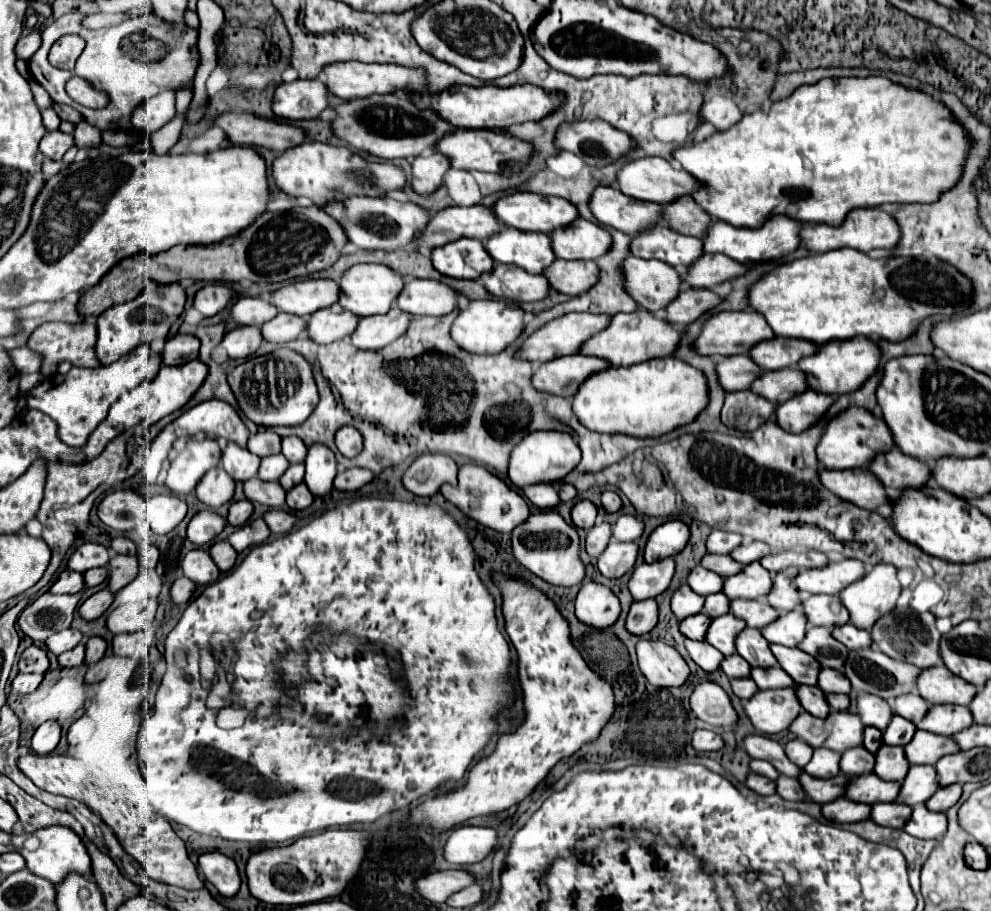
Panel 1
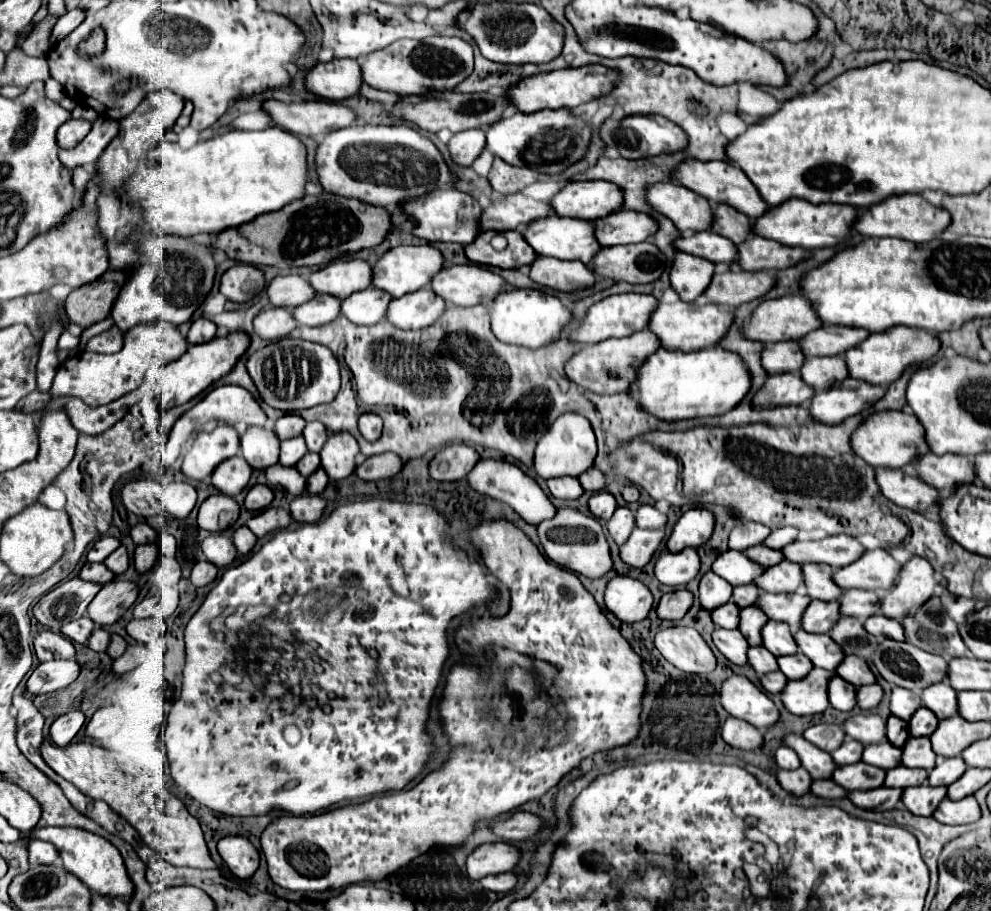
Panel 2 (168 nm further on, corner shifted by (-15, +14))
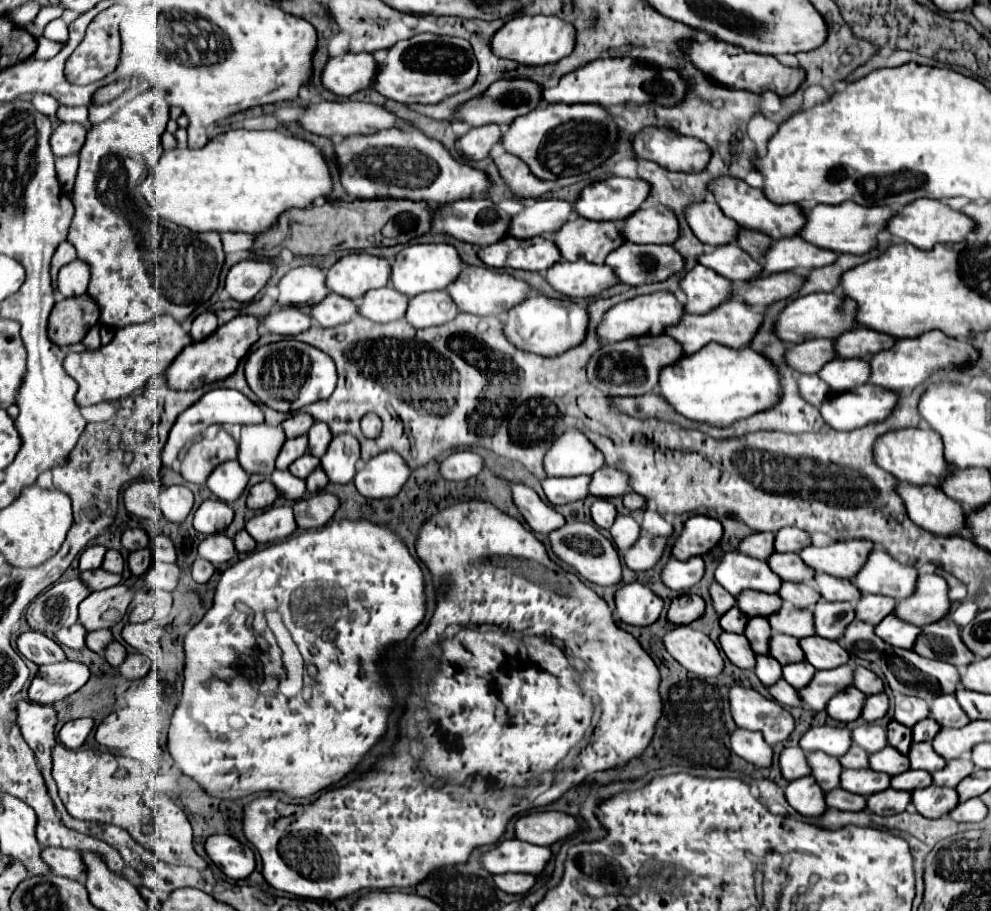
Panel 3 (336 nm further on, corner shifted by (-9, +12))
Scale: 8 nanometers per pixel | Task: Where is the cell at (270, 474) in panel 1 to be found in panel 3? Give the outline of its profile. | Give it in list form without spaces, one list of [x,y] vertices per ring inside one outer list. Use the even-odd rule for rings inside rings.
[[[307,435],[287,439],[281,447],[279,457],[277,457],[277,469],[287,469],[295,459],[305,455],[305,451],[307,451]]]

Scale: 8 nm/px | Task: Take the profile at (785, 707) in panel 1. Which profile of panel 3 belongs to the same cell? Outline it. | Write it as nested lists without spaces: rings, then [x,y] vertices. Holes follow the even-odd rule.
[[[841,665],[829,671],[817,671],[809,685],[797,689],[797,695],[811,711],[823,711],[827,701],[841,689],[849,687],[853,681],[853,665]]]

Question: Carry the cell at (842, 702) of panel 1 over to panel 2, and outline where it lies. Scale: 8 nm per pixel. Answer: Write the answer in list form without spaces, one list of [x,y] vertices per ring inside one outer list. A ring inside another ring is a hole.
[[[863,685],[857,689],[857,705],[863,709],[863,711],[869,711],[869,709],[875,709],[883,699],[883,687],[881,685]]]

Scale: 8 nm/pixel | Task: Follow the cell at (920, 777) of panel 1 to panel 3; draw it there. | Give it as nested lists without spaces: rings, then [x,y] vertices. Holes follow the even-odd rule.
[[[967,757],[953,759],[941,771],[933,773],[933,783],[943,785],[943,787],[957,787],[957,783],[961,779],[965,779],[967,775],[971,775],[973,769],[975,769],[975,765]]]

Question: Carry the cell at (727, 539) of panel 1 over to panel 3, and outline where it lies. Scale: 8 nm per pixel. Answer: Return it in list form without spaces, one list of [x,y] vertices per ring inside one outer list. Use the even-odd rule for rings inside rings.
[[[751,533],[737,545],[737,551],[765,561],[773,553],[773,535],[771,533]]]

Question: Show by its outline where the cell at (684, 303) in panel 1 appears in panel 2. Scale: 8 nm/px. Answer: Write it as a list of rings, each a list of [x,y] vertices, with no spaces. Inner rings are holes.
[[[725,271],[715,275],[705,297],[725,309],[737,309],[743,303],[755,301],[769,293],[777,285],[777,275],[773,271]]]

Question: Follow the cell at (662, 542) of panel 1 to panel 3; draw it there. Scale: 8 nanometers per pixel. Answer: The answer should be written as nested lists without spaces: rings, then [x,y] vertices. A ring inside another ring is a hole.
[[[693,515],[685,521],[681,535],[677,537],[671,553],[673,557],[685,561],[695,555],[705,555],[723,535],[721,523],[713,517]]]

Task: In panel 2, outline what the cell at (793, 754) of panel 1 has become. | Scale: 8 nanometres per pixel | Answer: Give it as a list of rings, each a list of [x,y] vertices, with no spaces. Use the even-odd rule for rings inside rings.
[[[813,725],[813,727],[809,727],[805,733],[803,733],[803,737],[809,741],[809,743],[813,743],[813,745],[817,745],[819,749],[823,749],[823,751],[833,751],[833,749],[837,749],[837,747],[841,747],[841,743],[845,741],[845,731],[839,727],[839,725]]]

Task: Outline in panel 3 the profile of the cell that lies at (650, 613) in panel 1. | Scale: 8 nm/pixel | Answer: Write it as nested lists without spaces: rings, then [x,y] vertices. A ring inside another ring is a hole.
[[[687,593],[687,595],[679,595],[671,601],[669,611],[667,611],[667,621],[675,623],[675,625],[689,625],[691,621],[699,619],[705,611],[705,603],[699,595]]]

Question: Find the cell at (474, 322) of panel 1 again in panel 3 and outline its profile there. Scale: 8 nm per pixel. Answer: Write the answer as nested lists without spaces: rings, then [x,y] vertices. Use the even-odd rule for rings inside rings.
[[[533,295],[509,309],[503,321],[503,331],[509,343],[513,343],[517,349],[537,353],[543,357],[555,357],[583,341],[587,331],[587,319],[587,309],[579,307],[573,301]]]

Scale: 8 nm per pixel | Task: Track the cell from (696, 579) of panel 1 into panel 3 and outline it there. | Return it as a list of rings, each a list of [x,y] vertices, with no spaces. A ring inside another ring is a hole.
[[[739,551],[723,555],[715,569],[715,581],[735,597],[743,589],[777,593],[781,587],[781,579],[769,569],[765,561],[757,561]]]

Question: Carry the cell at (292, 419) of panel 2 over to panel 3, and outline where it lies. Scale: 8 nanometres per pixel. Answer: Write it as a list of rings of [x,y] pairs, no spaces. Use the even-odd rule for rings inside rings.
[[[295,413],[289,419],[285,419],[281,423],[281,427],[283,427],[283,431],[285,431],[287,437],[299,437],[299,435],[305,435],[313,423],[315,423],[315,419],[311,415]]]

